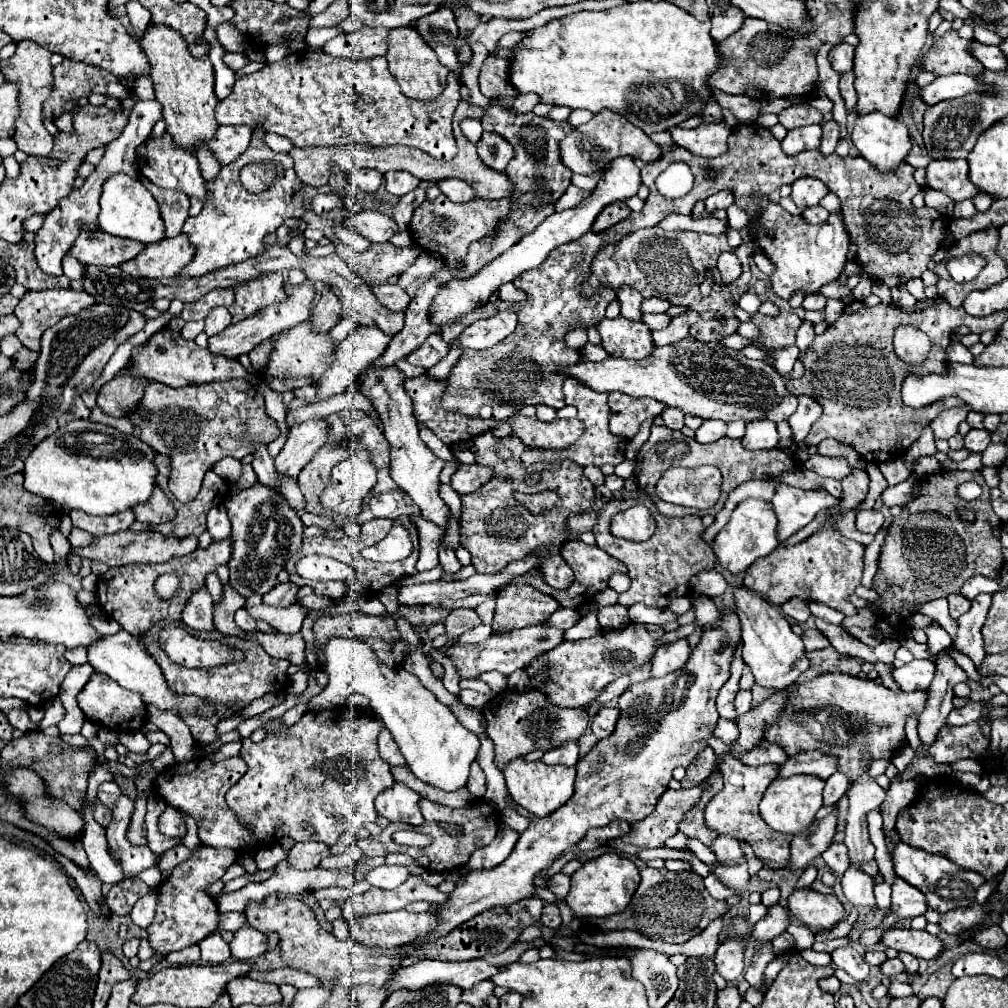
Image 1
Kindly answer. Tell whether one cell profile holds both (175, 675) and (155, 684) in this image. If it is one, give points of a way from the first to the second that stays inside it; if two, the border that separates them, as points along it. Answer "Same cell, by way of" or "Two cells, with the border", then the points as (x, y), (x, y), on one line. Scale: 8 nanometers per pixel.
Two cells, with the border (143, 647), (156, 661), (156, 664), (160, 666), (168, 686), (174, 692), (181, 695), (194, 695), (199, 697), (199, 699), (207, 699)

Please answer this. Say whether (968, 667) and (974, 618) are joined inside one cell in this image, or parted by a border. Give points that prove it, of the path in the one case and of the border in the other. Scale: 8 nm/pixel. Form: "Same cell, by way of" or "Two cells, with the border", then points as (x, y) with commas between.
Two cells, with the border (950, 646), (956, 649), (956, 651), (968, 656), (968, 658), (970, 658), (970, 660), (972, 660), (972, 662), (974, 662), (974, 664), (977, 667)

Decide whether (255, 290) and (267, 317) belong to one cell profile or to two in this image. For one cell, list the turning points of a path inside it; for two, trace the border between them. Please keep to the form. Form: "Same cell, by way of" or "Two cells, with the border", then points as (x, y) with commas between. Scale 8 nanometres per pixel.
Two cells, with the border (233, 322), (241, 322), (248, 318), (248, 316), (259, 312), (262, 308), (280, 303), (282, 300), (285, 300), (287, 295)

